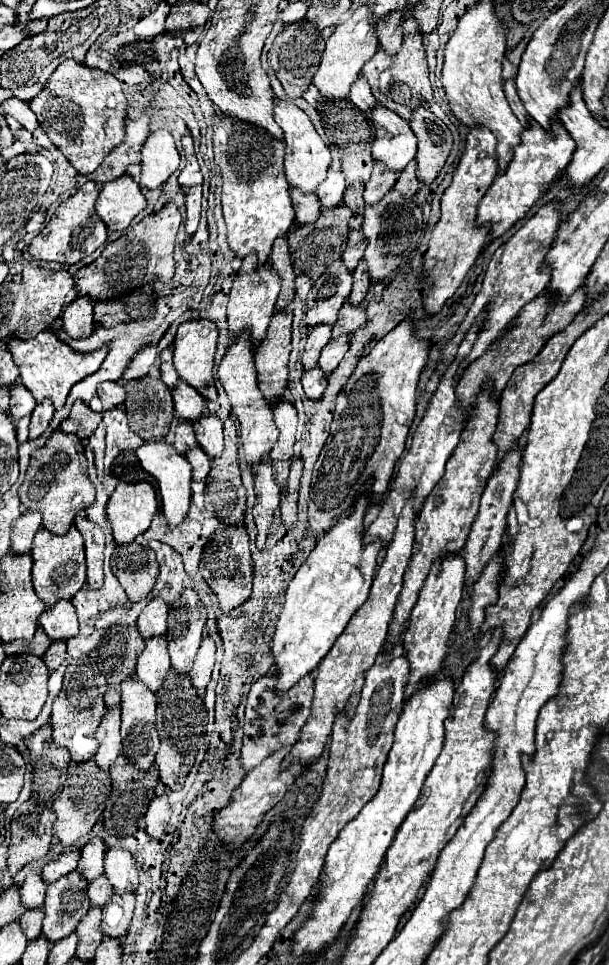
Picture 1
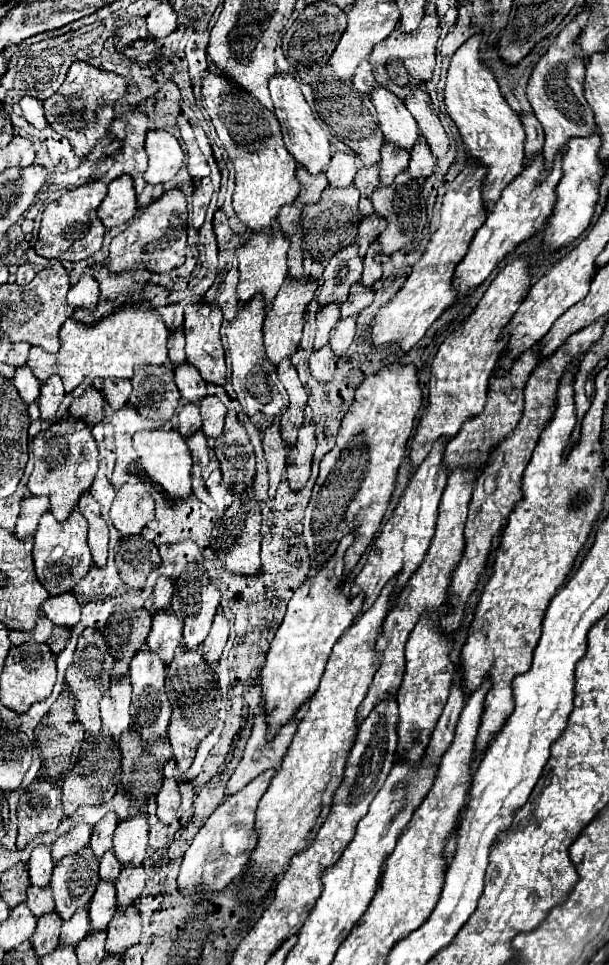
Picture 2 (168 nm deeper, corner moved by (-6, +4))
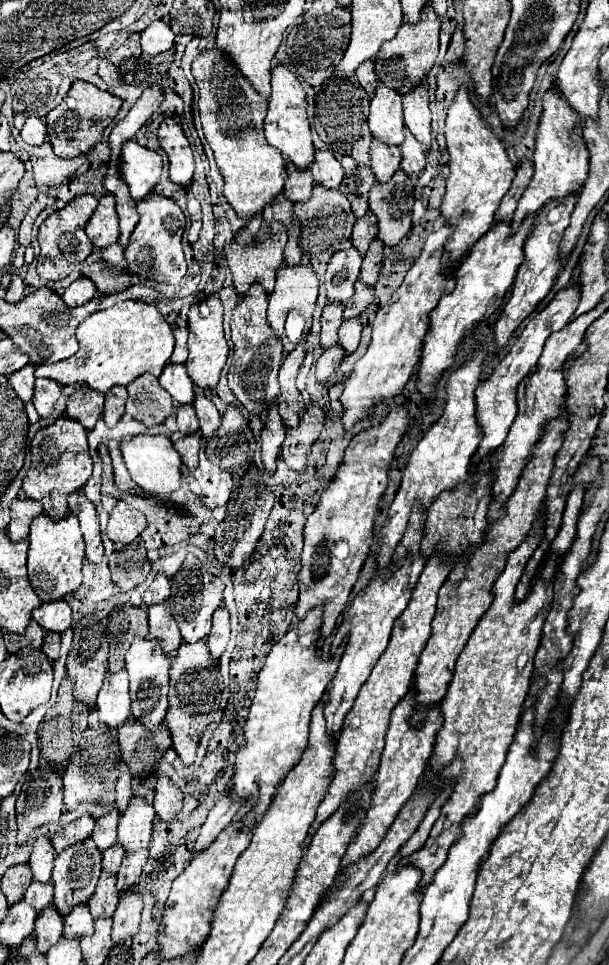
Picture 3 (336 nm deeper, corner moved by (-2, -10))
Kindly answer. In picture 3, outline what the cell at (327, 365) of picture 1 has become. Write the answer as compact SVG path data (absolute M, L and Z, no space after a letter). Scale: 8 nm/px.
M351 318L351 320L345 320L339 328L339 344L343 346L343 350L347 354L355 352L357 346L359 346L359 340L361 340L361 330L363 330L363 324L359 318Z

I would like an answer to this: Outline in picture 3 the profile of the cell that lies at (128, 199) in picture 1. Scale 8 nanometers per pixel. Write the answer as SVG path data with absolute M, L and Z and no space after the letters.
M105 194L99 200L99 206L89 218L85 232L97 248L107 248L119 240L119 216L115 212L113 194Z

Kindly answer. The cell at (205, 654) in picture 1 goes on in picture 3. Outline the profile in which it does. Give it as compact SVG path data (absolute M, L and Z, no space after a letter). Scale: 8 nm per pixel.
M219 608L213 614L213 628L207 638L207 646L209 646L213 658L219 658L225 652L225 646L229 642L229 632L231 632L229 612L227 612L227 608Z

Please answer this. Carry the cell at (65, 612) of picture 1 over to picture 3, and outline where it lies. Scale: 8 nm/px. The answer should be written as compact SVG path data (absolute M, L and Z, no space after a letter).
M65 600L45 602L33 610L33 620L49 632L65 632L71 626L71 608Z

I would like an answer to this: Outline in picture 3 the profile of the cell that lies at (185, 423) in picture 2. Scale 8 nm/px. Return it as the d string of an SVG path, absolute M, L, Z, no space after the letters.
M183 404L177 408L177 426L181 434L193 434L199 430L199 420L191 404Z

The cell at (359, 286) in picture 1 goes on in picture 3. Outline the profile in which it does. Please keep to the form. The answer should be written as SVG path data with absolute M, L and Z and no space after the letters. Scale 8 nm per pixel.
M379 238L373 240L373 244L369 246L367 254L363 256L363 268L361 268L361 280L369 286L373 286L377 282L379 270L381 270L381 262L383 262L383 244Z

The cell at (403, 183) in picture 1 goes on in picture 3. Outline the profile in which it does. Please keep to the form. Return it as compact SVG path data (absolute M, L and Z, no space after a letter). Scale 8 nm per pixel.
M407 130L405 132L405 140L401 144L401 152L403 152L403 160L401 160L401 168L409 174L409 176L419 176L425 168L425 150L423 144L415 140L415 136Z

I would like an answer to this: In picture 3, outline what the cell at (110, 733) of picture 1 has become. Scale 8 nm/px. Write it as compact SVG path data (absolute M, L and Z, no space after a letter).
M125 668L119 672L107 672L103 686L97 694L99 720L111 728L121 726L129 718L129 678Z

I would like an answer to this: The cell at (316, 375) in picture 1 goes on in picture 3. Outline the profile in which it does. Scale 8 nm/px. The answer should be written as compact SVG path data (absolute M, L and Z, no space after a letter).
M337 344L337 346L333 346L333 348L327 348L321 356L319 356L319 360L317 360L317 364L315 364L315 368L317 368L317 378L319 380L327 380L337 368L339 368L339 364L341 364L341 360L345 358L345 350Z

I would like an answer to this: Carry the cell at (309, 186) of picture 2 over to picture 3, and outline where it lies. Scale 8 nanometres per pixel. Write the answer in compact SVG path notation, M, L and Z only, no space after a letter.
M285 162L287 170L287 182L285 182L285 198L291 202L307 202L313 190L313 176L309 170L299 170L297 166Z

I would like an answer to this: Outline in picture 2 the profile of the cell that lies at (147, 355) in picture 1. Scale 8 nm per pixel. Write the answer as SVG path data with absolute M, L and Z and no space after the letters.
M125 306L93 326L85 326L69 318L59 330L61 350L57 354L49 354L39 346L31 346L27 366L39 382L45 382L49 376L57 374L65 384L65 392L73 392L85 378L133 378L135 366L165 364L167 336L169 330L155 310L147 306L145 310Z

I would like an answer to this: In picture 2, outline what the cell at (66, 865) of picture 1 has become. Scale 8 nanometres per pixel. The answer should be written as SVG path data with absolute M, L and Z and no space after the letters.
M81 822L77 824L71 832L59 836L55 840L55 844L51 846L51 854L53 854L53 862L59 862L61 858L69 856L69 854L75 854L77 850L85 848L89 844L89 838L91 838L91 826Z

